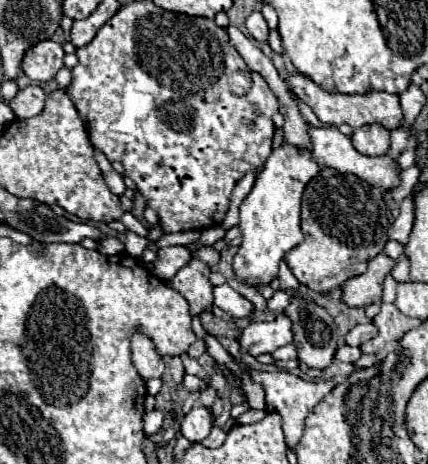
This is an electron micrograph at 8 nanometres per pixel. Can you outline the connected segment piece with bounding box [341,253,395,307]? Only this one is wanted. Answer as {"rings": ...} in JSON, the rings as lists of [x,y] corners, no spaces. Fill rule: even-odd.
{"rings":[[[379,253],[369,261],[369,267],[363,275],[351,277],[343,283],[341,301],[347,307],[367,307],[371,303],[381,303],[381,285],[383,277],[393,269],[395,261]]]}

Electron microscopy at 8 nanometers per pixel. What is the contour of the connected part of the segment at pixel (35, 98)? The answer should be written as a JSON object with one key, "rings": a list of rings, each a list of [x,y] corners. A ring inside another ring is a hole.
{"rings":[[[29,85],[21,89],[11,101],[7,101],[7,105],[13,109],[17,119],[27,119],[41,113],[43,101],[45,101],[43,89],[39,85]]]}

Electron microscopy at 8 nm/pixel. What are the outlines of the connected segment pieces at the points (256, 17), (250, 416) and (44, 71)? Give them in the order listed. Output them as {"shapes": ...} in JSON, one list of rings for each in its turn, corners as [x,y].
{"shapes":[[[[253,11],[247,21],[245,21],[245,27],[249,31],[249,35],[257,41],[267,41],[267,35],[269,35],[269,29],[267,29],[267,23],[261,15],[261,11]]],[[[253,410],[243,413],[237,418],[239,424],[252,424],[261,421],[267,415],[268,412],[264,410]]],[[[51,39],[41,41],[25,51],[21,61],[21,71],[31,81],[51,81],[55,73],[63,67],[63,47]]]]}

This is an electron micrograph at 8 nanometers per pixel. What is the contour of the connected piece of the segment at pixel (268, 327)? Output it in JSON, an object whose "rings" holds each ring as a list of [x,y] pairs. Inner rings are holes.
{"rings":[[[277,315],[275,321],[269,323],[251,323],[247,329],[243,329],[237,341],[241,345],[241,351],[253,357],[261,353],[273,353],[277,347],[293,341],[291,321],[285,315]]]}

